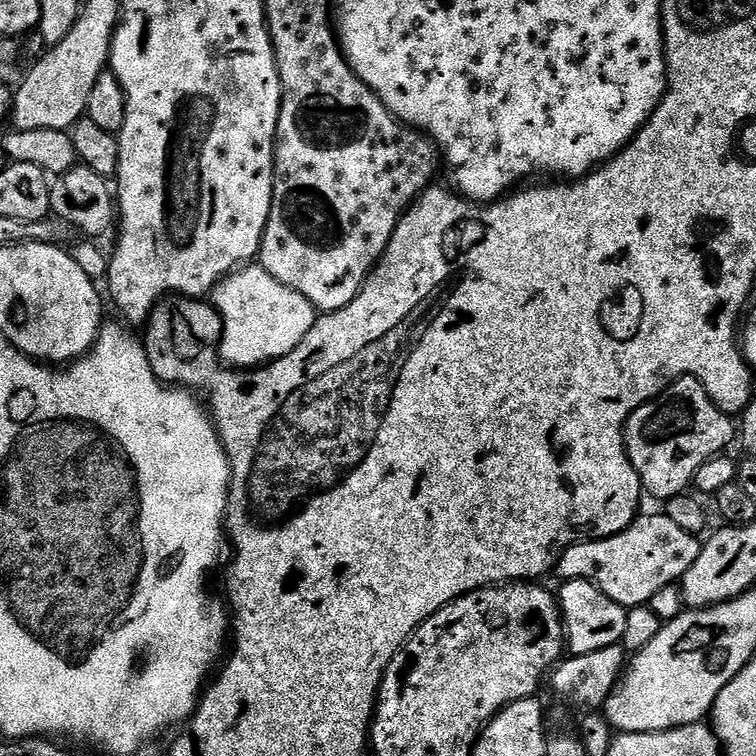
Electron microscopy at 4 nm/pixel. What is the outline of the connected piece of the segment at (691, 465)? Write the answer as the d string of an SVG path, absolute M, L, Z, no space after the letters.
M681 376L669 386L660 396L655 396L646 402L624 426L624 446L640 479L640 487L645 493L657 496L660 502L667 502L671 496L679 496L689 491L690 485L695 481L698 470L707 460L727 453L728 447L738 436L738 428L733 417L723 412L706 394L702 382L692 376Z

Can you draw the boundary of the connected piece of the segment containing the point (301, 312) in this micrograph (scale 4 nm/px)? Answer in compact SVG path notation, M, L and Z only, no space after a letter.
M244 266L225 276L216 285L215 296L220 303L218 315L222 321L220 358L233 368L252 370L290 354L302 342L302 338L310 334L318 315L317 308L309 300L302 298L302 294L290 290L290 286L282 286L282 282L275 280L265 268L259 266Z

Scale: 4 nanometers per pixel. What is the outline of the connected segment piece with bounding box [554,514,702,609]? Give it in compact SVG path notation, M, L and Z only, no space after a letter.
M663 514L657 516L637 515L636 520L626 530L601 540L585 540L560 553L554 569L561 581L589 580L627 609L648 606L663 588L683 581L686 570L698 562L701 541L686 534L682 526L670 522Z

